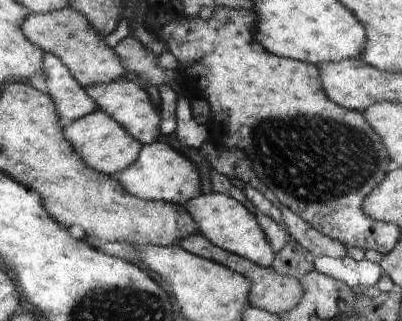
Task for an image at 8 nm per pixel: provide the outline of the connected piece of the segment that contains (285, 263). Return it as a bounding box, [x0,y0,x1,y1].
[271,239,314,279]

